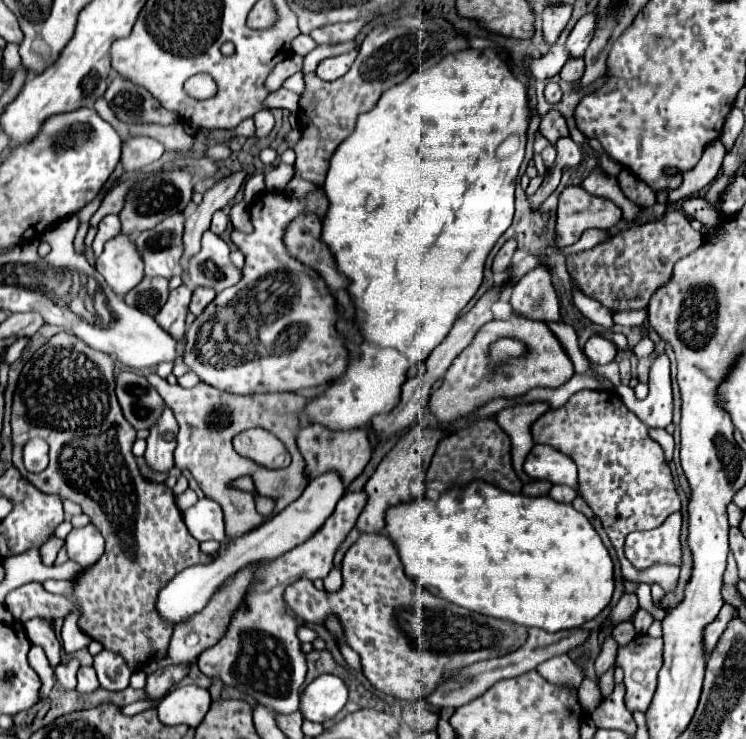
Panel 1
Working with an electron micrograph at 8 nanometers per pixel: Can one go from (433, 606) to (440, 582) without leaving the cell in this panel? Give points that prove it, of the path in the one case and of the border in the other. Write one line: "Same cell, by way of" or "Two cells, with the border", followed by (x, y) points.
Two cells, with the border (413, 579), (418, 585), (429, 590), (430, 593), (462, 607)

